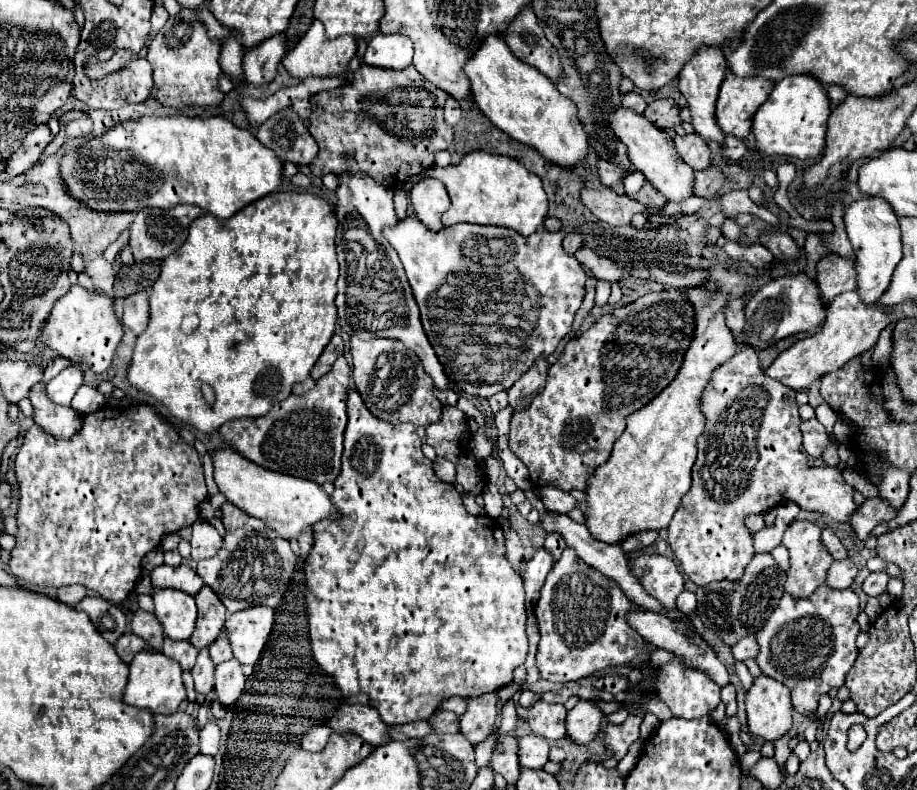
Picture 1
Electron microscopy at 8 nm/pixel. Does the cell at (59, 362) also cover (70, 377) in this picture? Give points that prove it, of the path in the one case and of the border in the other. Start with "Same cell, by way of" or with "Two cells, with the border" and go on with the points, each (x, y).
Two cells, with the border (47, 384), (72, 362)

